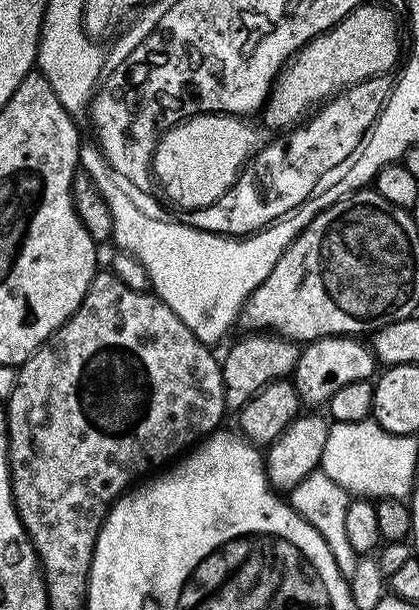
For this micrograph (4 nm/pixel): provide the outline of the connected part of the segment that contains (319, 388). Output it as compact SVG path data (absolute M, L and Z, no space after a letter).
M332 335L329 339L316 339L301 348L292 382L307 408L321 408L318 407L321 403L322 406L329 404L336 389L344 389L344 385L352 385L352 381L370 379L375 374L376 360L373 350L367 344L365 347L362 341L358 337Z

